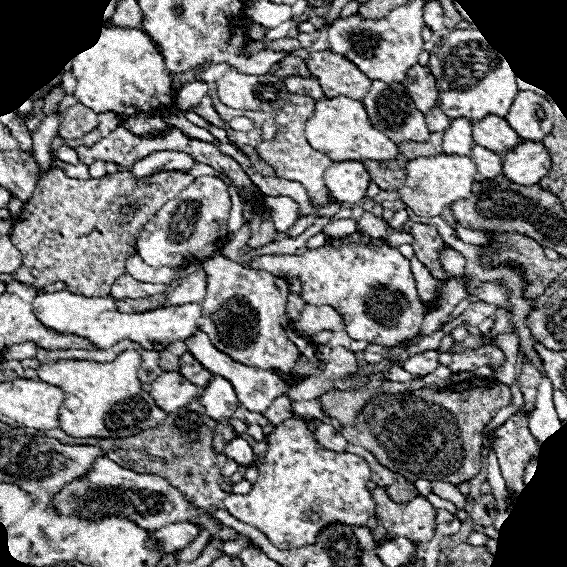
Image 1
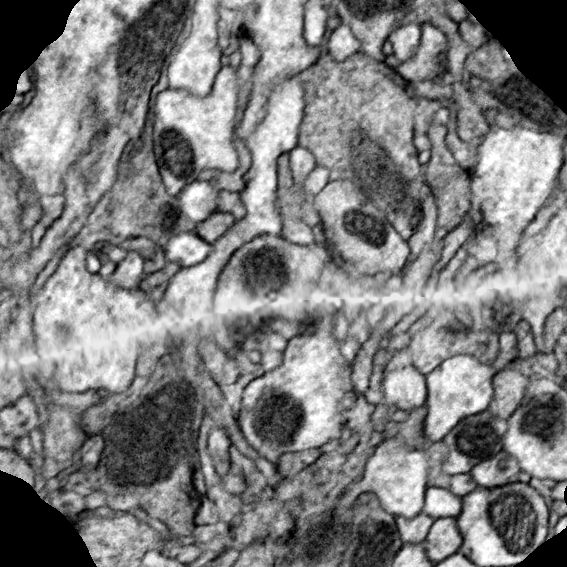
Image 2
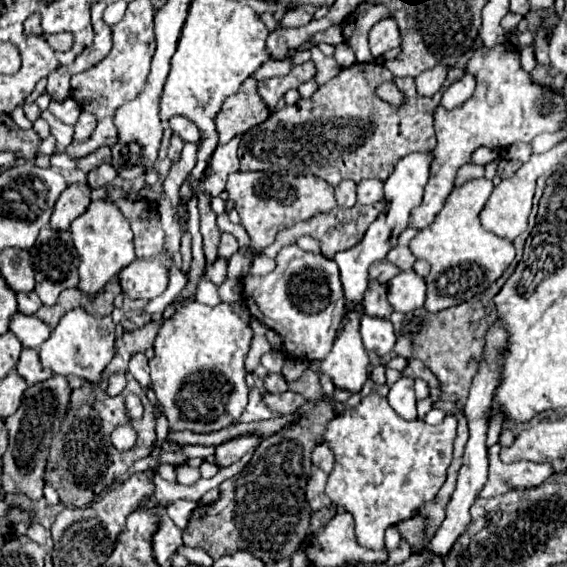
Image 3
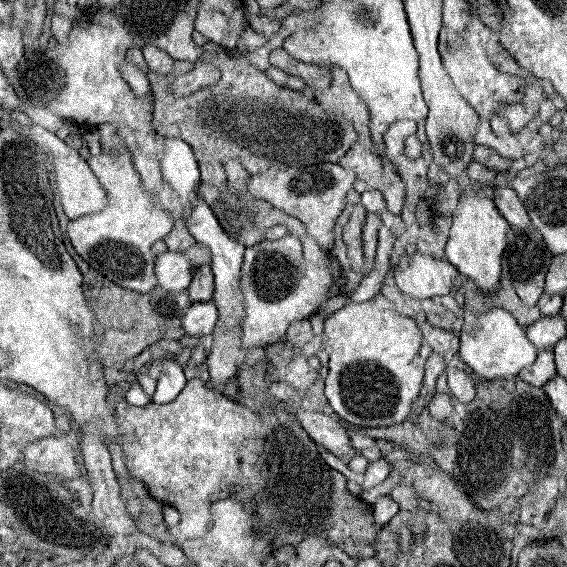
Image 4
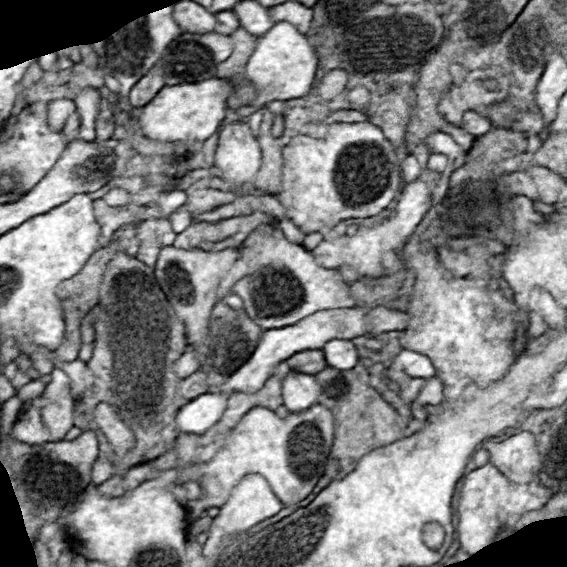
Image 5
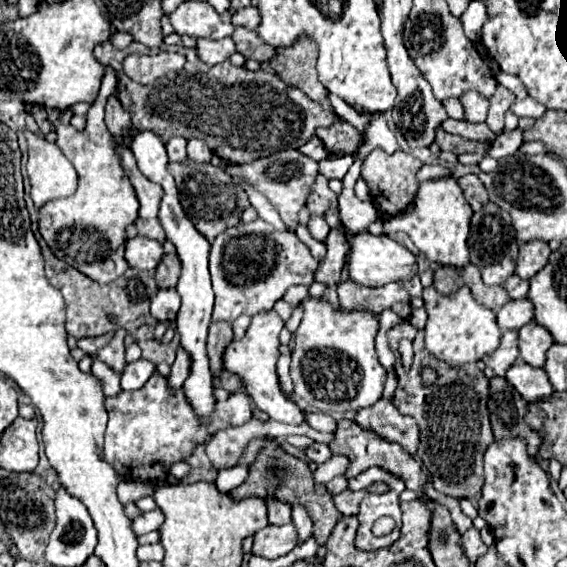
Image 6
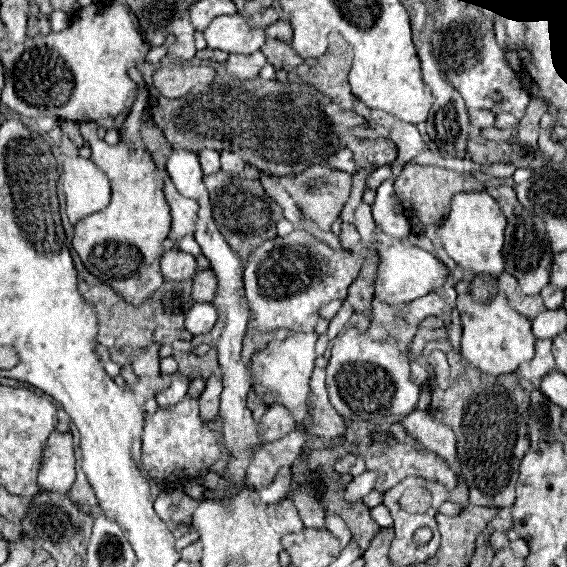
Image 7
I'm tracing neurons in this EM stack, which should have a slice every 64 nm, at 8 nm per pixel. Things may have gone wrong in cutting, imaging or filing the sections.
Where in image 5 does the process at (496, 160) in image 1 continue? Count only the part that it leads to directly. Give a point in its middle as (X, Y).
(300, 16)

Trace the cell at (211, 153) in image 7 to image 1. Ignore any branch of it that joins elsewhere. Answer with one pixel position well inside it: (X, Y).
(124, 287)

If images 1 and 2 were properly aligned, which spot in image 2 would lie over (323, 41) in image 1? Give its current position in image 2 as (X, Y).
(547, 378)

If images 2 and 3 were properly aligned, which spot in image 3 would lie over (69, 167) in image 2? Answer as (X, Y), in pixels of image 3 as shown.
(521, 368)

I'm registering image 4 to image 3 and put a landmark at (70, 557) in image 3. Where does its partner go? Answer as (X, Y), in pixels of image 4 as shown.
(492, 559)

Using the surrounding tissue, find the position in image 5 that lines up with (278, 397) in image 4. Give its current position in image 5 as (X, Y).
(394, 257)

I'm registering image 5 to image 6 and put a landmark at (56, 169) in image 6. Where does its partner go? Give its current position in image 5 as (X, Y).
(242, 498)

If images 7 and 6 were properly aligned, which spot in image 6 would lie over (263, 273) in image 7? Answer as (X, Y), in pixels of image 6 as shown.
(229, 259)

